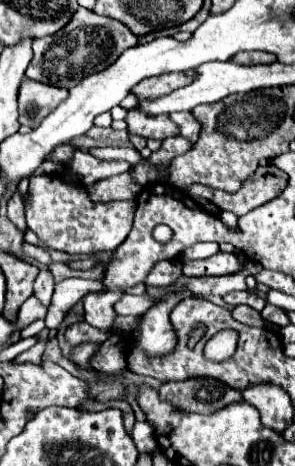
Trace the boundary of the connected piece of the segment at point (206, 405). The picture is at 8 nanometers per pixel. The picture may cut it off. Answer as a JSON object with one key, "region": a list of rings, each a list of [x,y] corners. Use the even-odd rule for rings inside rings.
{"region":[[[192,377],[184,381],[166,381],[158,389],[160,397],[178,409],[210,415],[224,405],[240,401],[240,391],[212,377]]]}

